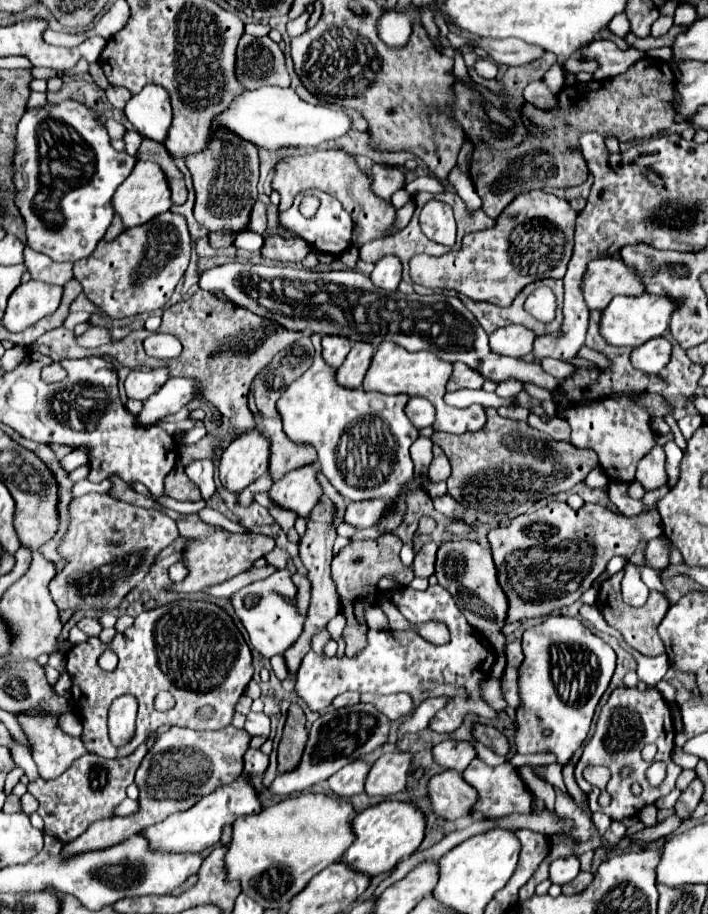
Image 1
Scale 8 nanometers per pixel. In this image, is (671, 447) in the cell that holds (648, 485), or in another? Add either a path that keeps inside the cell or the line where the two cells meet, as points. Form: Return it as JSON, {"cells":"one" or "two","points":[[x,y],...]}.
{"cells":"two","points":[[663,447],[664,453],[666,455],[664,468],[666,471],[666,475],[668,477],[667,484]]}

